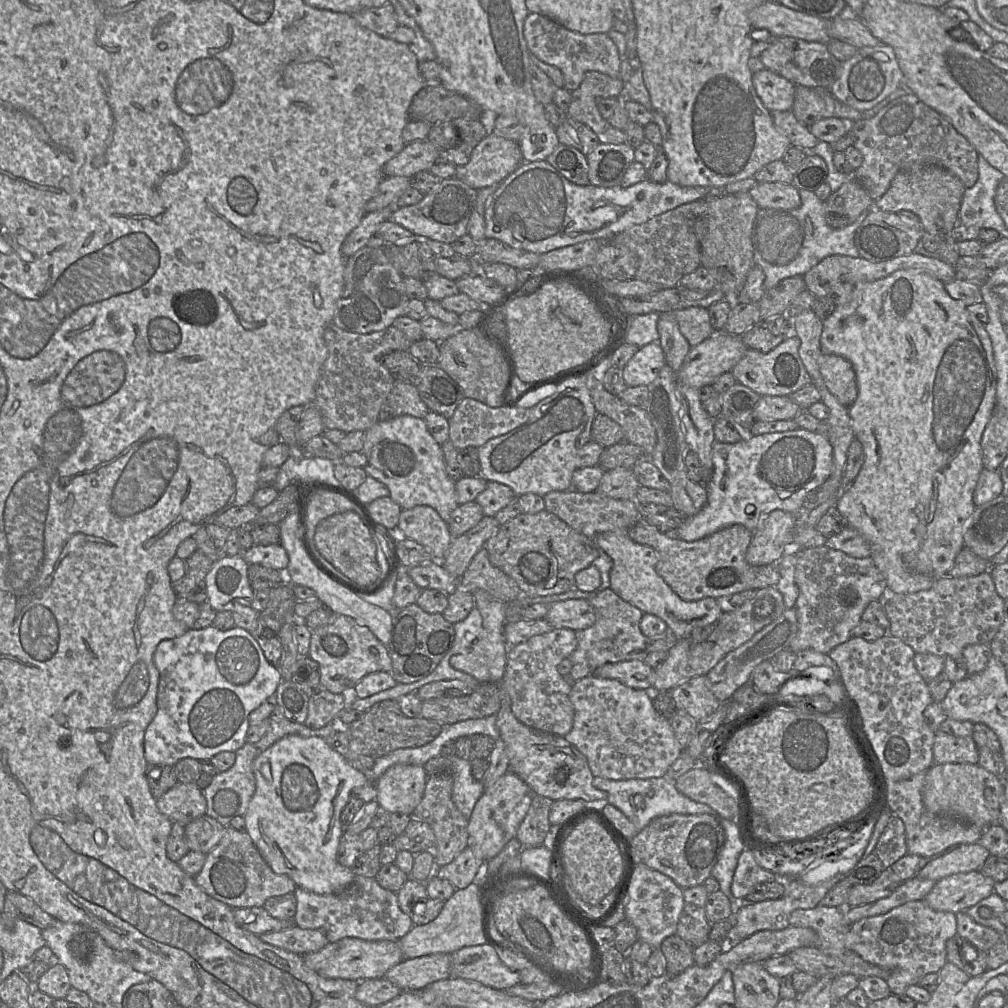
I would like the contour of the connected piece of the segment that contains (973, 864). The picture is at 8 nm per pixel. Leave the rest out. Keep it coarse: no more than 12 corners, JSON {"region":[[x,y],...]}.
{"region":[[952,845],[922,857],[916,876],[937,882],[979,870],[989,851]]}

